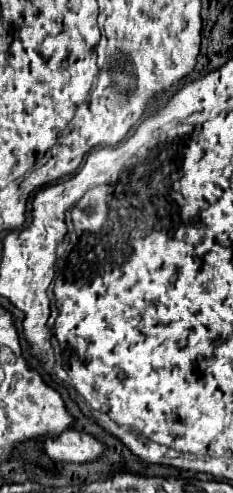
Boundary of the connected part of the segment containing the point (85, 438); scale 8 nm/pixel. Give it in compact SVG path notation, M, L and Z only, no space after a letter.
M64 430L64 434L56 438L42 440L40 450L54 462L90 462L104 454L104 444L92 438L86 432Z

